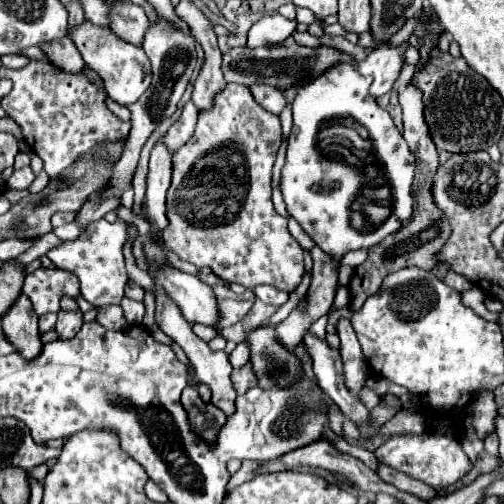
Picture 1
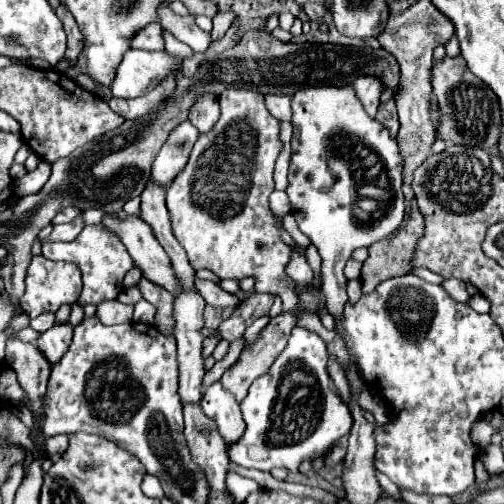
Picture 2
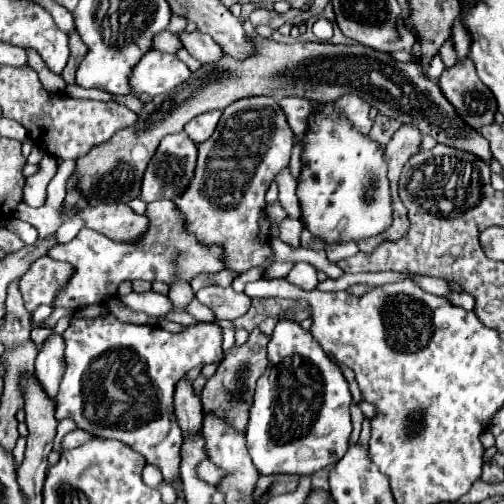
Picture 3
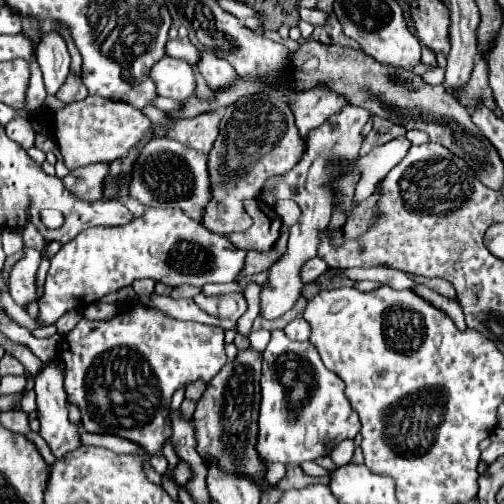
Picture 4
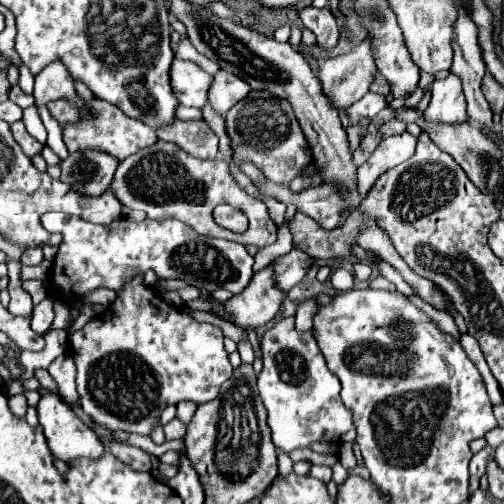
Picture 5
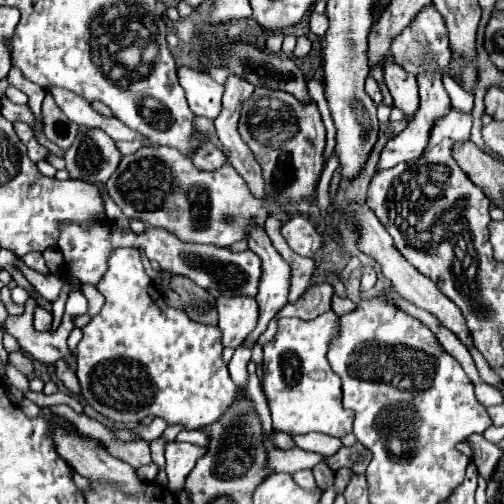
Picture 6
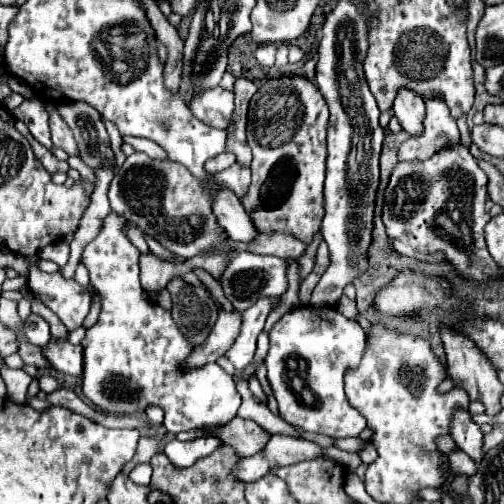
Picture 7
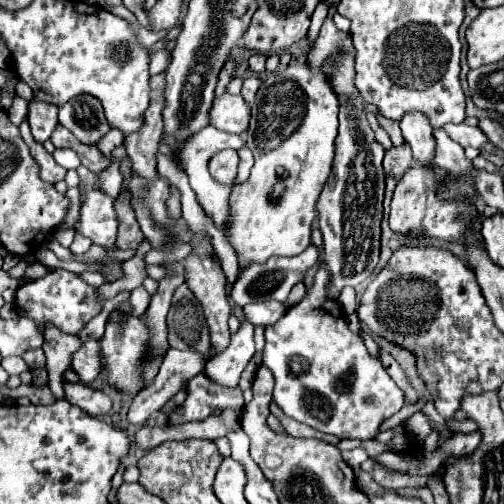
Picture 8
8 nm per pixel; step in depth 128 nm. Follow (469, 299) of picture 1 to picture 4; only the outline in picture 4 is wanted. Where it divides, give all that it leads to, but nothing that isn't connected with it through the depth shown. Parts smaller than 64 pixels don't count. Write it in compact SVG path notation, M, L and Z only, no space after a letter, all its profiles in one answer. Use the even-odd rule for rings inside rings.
M352 268L352 270L344 270L344 274L352 280L376 280L392 288L412 288L414 286L414 282L404 272L394 270L394 268Z

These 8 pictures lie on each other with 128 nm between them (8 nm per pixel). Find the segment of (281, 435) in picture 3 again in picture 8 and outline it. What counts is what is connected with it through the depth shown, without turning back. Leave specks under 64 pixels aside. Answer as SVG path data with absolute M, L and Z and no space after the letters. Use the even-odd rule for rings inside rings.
M322 260L304 300L292 306L276 324L266 326L264 330L266 346L264 346L262 364L270 368L274 374L274 380L276 380L274 402L282 408L286 416L298 422L304 422L320 432L334 434L338 438L370 440L380 434L382 422L394 416L404 406L404 394L396 386L396 382L388 376L382 362L368 354L362 338L354 336L348 330L342 308L338 306L336 300L328 296L330 284L332 284L332 276Z

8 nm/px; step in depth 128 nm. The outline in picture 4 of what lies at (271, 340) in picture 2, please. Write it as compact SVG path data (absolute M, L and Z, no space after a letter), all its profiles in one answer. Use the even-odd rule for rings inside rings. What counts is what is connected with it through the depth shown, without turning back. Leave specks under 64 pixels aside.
M252 348L238 352L236 360L228 362L208 384L206 392L198 400L192 420L196 432L196 450L200 452L206 466L216 460L224 472L246 476L256 482L260 482L260 472L264 470L264 460L260 460L260 454L256 452L260 364L262 356Z

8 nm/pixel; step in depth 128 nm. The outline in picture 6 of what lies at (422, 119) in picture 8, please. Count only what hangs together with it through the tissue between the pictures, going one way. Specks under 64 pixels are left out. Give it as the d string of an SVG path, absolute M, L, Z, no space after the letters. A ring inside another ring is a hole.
M392 58L384 62L384 80L394 98L394 106L404 112L404 116L414 116L418 112L418 84L416 78L404 72Z

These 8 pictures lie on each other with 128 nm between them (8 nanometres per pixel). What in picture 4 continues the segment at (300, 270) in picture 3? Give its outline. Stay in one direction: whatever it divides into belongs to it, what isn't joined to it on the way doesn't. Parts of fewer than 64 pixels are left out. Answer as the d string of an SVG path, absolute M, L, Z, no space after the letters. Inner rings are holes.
M344 106L336 116L330 116L320 128L314 128L308 134L308 144L302 160L286 174L282 176L272 176L264 182L262 192L272 192L277 200L292 199L298 202L302 216L300 222L290 228L290 238L288 238L288 248L286 252L268 268L268 280L262 284L260 292L260 316L266 320L274 320L282 314L286 314L302 294L304 284L300 282L300 266L316 256L318 248L318 236L320 232L328 226L330 212L332 212L332 190L330 182L336 180L344 164L352 162L358 156L362 136L360 130L362 126L370 120L370 112L360 108L360 106Z

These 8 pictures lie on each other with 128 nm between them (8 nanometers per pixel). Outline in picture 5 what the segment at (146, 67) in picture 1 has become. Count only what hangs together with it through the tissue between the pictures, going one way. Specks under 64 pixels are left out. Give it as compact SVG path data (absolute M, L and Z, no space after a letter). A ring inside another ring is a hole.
M174 58L170 68L172 88L184 106L204 108L208 102L208 88L212 86L212 76L200 70L196 64Z

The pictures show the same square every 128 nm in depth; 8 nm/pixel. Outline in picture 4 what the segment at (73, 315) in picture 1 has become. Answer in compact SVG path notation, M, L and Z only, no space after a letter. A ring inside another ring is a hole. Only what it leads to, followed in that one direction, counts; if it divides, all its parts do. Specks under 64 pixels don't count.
M48 362L42 372L36 376L36 404L38 404L38 420L40 420L40 434L46 440L46 444L50 446L52 454L56 458L62 458L64 454L76 450L78 446L82 446L80 442L80 422L70 422L68 418L68 394L64 392L64 376L62 372L54 366L54 362Z

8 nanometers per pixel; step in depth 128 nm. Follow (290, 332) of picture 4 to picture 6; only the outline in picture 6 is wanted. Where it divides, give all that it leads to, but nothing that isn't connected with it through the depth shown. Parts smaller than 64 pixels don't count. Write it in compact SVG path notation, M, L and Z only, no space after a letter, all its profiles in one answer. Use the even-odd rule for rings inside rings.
M316 284L316 286L310 286L306 290L306 294L294 304L286 304L282 316L296 316L296 318L302 318L302 320L312 320L324 312L330 310L332 306L332 296L334 296L334 288L330 284Z

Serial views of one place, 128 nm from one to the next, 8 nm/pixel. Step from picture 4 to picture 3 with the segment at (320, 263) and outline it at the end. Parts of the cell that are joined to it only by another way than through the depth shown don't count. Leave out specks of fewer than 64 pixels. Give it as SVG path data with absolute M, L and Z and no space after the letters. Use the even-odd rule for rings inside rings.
M336 242L328 245L326 254L330 262L338 262L342 258L350 258L358 252L356 242Z

